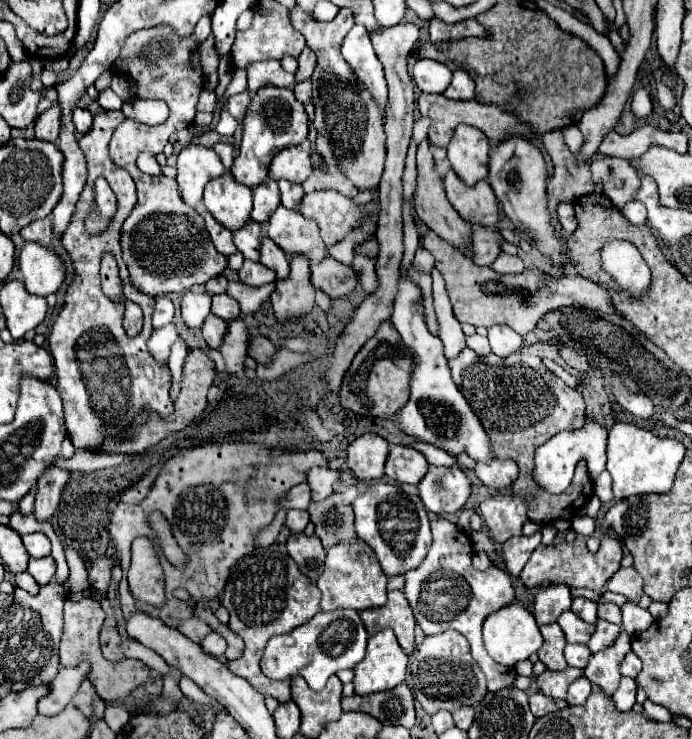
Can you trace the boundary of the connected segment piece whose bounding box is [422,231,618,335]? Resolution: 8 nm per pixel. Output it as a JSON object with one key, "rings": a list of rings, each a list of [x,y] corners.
{"rings":[[[428,231],[422,237],[422,247],[428,249],[436,259],[436,269],[442,273],[446,281],[446,289],[450,293],[450,301],[454,307],[454,315],[460,323],[470,323],[474,327],[492,327],[504,323],[512,327],[516,333],[530,333],[544,313],[560,309],[560,307],[584,307],[594,309],[604,315],[616,315],[618,311],[612,305],[610,293],[606,287],[584,279],[580,275],[564,275],[562,279],[548,277],[536,269],[524,271],[520,275],[498,275],[490,267],[480,267],[444,239],[440,239],[434,231]]]}

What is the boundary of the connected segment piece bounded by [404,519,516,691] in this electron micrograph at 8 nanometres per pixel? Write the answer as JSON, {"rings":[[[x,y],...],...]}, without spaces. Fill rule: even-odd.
{"rings":[[[448,519],[432,521],[432,535],[434,535],[434,543],[422,565],[404,575],[406,577],[404,595],[410,601],[410,607],[414,609],[414,617],[420,629],[424,631],[424,635],[436,635],[448,629],[460,631],[472,647],[474,661],[482,667],[486,675],[488,691],[498,691],[514,685],[516,673],[496,663],[486,653],[482,643],[482,623],[486,615],[490,615],[490,611],[498,611],[498,607],[504,607],[506,603],[510,603],[510,599],[514,599],[512,577],[496,567],[492,567],[490,571],[474,569],[470,561],[470,549],[472,549],[470,535],[460,531],[452,521]]]}

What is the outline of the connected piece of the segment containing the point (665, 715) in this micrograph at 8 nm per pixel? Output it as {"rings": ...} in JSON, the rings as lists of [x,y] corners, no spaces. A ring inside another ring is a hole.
{"rings":[[[646,699],[642,707],[644,707],[646,715],[650,719],[654,719],[654,721],[672,721],[672,713],[666,707],[662,707],[662,705],[658,705],[658,703],[650,701],[650,699]]]}

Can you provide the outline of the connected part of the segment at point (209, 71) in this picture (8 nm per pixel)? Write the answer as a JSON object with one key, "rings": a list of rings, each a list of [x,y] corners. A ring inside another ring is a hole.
{"rings":[[[210,35],[208,39],[202,41],[200,45],[200,59],[202,59],[202,69],[204,69],[204,75],[206,75],[206,89],[208,91],[214,91],[216,85],[218,85],[218,61],[220,61],[220,55],[216,51],[216,41],[214,37]]]}

